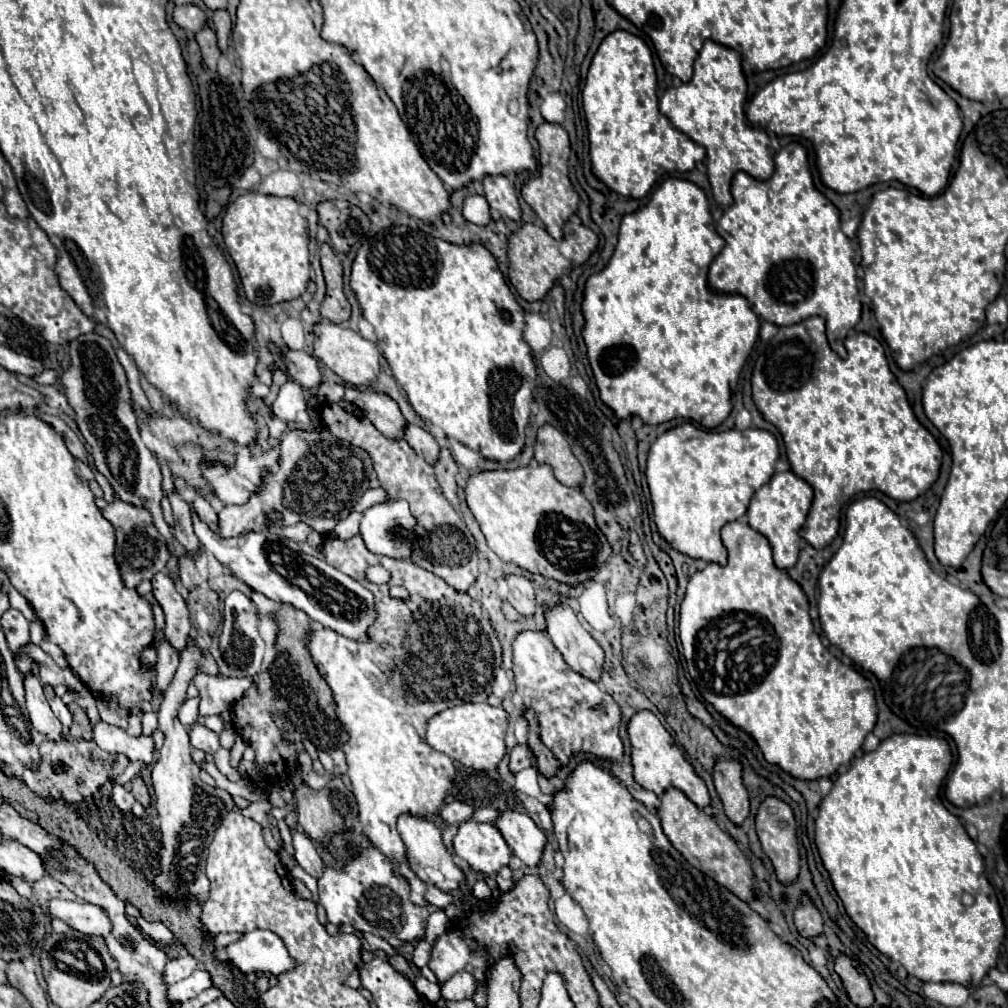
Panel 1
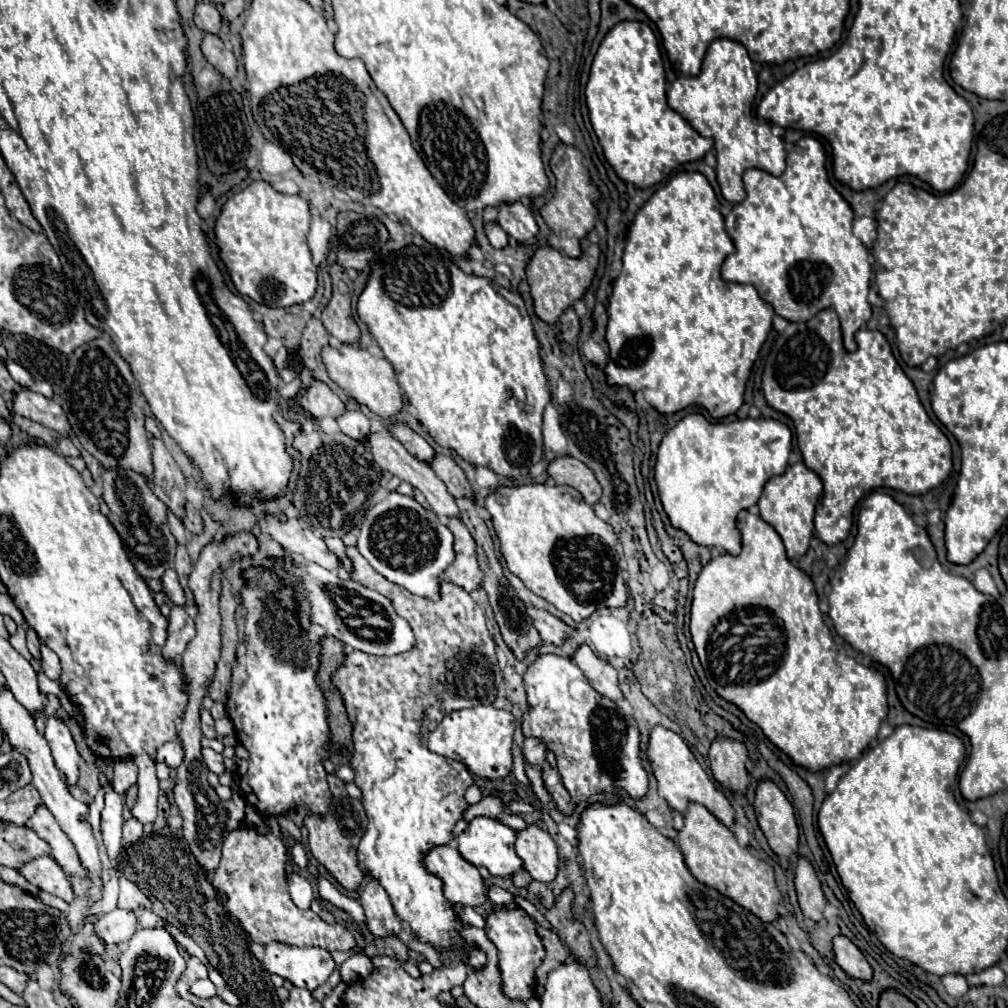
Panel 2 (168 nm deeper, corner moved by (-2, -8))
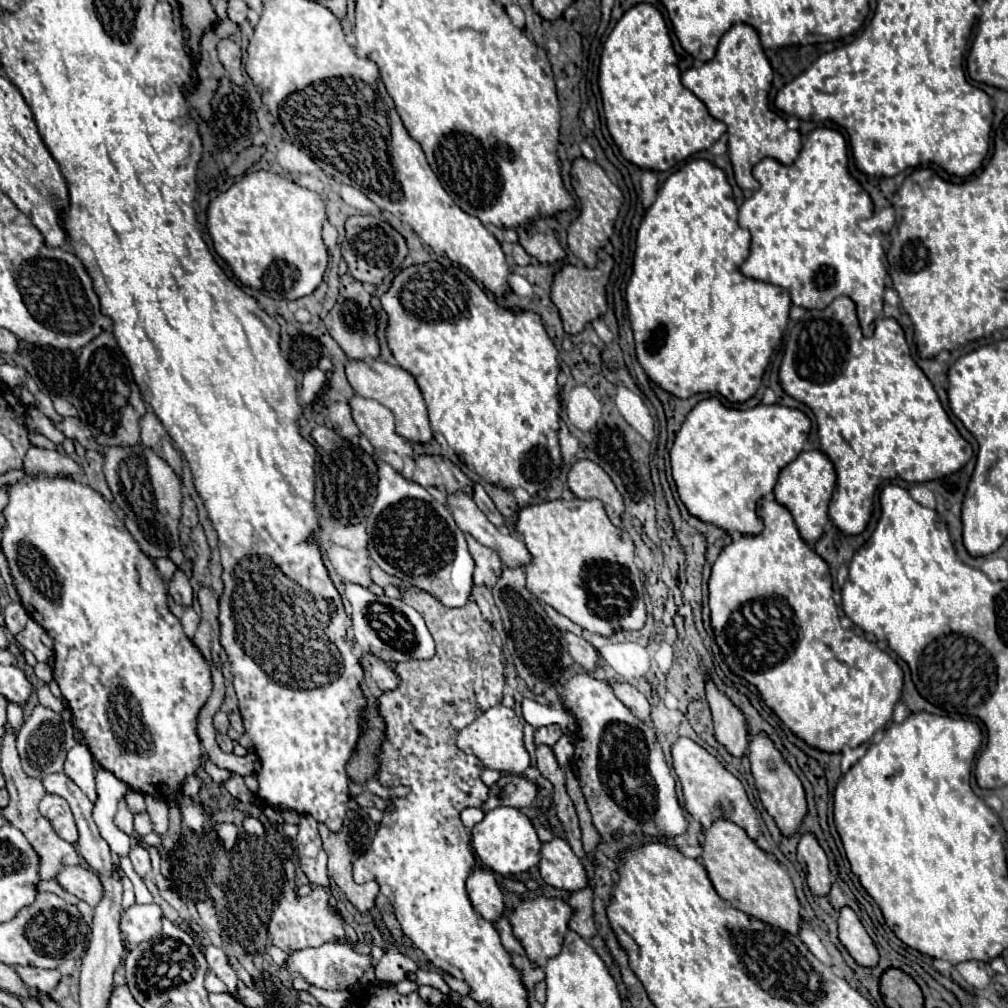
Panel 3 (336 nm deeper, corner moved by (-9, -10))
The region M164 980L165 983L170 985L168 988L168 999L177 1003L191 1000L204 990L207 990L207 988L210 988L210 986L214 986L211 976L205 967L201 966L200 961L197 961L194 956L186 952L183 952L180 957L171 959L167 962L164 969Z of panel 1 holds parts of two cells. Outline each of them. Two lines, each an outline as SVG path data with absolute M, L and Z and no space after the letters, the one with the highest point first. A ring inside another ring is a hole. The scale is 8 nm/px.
M183 952L180 957L171 959L167 962L164 969L164 980L168 985L175 984L179 980L188 978L197 967L200 967L200 961L194 956Z
M204 966L197 967L188 978L179 980L168 988L168 999L177 1003L186 1002L214 986L209 972Z

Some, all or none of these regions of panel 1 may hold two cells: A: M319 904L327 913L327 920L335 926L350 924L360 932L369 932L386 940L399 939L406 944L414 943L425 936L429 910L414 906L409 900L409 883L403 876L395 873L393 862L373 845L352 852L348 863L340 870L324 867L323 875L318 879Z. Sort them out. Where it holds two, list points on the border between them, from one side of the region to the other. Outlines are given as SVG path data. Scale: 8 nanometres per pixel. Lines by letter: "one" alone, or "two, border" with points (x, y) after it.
A: one

